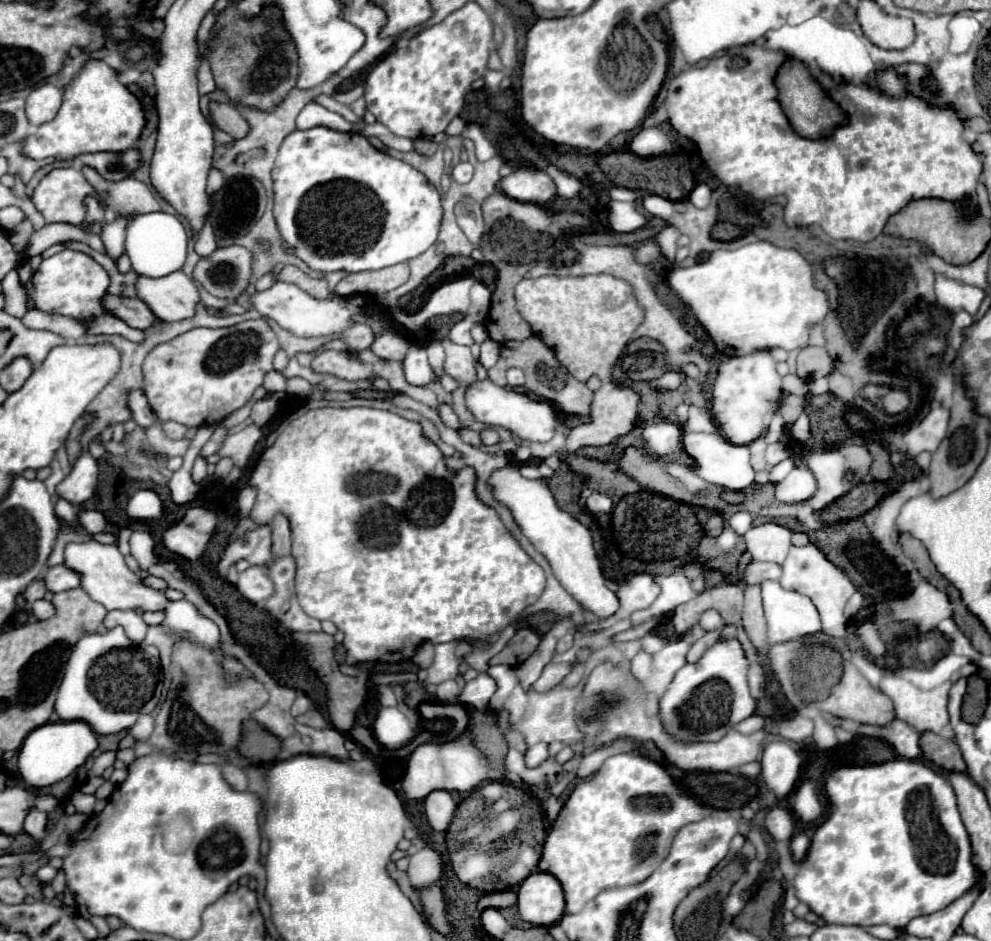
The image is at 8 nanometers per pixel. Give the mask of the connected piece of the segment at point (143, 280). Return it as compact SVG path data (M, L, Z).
M182 270L172 272L164 278L140 276L136 290L138 298L166 322L192 318L200 304L198 288Z

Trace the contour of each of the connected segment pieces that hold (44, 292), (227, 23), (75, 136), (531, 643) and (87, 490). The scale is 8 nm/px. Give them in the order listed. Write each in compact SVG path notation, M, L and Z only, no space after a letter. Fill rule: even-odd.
M62 250L52 258L42 260L39 269L32 277L34 306L48 314L62 314L70 316L82 326L86 326L88 334L120 334L132 342L142 342L142 330L130 328L124 320L120 320L114 312L104 308L102 300L108 294L110 276L108 272L88 254L78 250Z
M266 8L260 18L246 20L236 10L218 20L220 28L212 34L208 62L216 80L230 102L260 112L272 112L282 104L298 80L298 56L290 34L284 30L278 8Z
M90 60L64 90L58 116L24 140L24 154L42 158L76 158L86 152L124 152L134 148L146 126L142 102L118 80L104 60Z
M522 628L516 636L506 644L506 648L490 660L490 664L506 664L506 666L520 666L542 642L542 634L532 628Z
M86 450L74 464L72 472L58 484L58 494L60 498L68 498L72 504L80 506L94 494L96 482L98 482L98 460Z

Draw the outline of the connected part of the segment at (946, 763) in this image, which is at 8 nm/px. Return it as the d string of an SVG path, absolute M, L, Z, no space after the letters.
M924 734L922 738L922 748L924 748L924 758L934 762L936 766L944 770L956 770L956 772L966 772L966 762L962 758L962 752L956 742L938 736L938 734Z

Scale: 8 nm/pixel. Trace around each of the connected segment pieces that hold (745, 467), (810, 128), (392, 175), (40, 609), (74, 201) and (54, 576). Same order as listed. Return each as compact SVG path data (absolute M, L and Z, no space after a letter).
M684 430L684 450L688 456L692 456L696 460L694 472L700 474L710 484L716 484L716 486L722 486L728 490L744 490L750 484L754 484L756 470L750 462L748 446L730 444L720 434L694 434L694 432Z
M788 60L784 64L784 68L778 74L776 80L778 86L778 100L786 112L786 116L790 118L790 124L794 126L794 130L804 136L804 138L822 138L832 134L832 130L838 124L844 124L844 112L826 96L826 92L822 90L822 86L810 76L806 64L798 62L798 60Z
M324 126L294 130L280 146L274 170L274 218L286 246L296 248L312 270L380 270L398 262L408 262L426 252L438 238L444 218L442 198L422 172L410 164L374 148L358 132L336 132Z
M36 600L36 602L32 604L32 610L34 610L36 616L46 616L46 618L50 618L50 616L56 614L56 608L54 608L52 602L48 602L48 600Z
M54 168L48 172L32 194L34 206L42 212L46 224L70 222L80 226L84 222L84 196L96 194L78 168Z
M54 566L52 570L46 570L44 580L50 592L64 592L64 590L80 588L82 576L68 566Z

